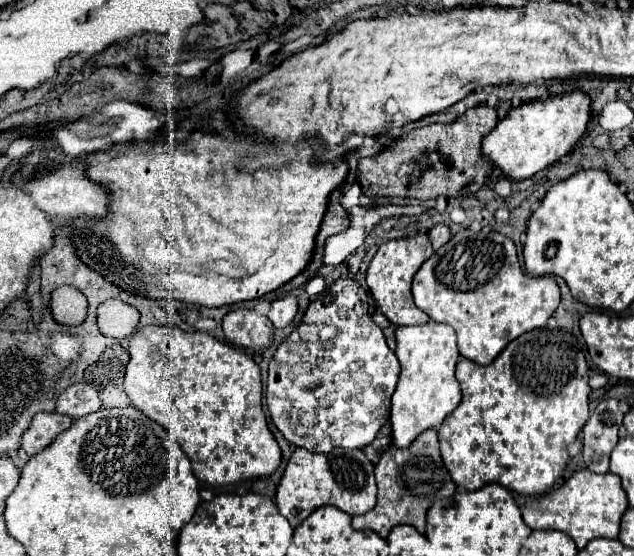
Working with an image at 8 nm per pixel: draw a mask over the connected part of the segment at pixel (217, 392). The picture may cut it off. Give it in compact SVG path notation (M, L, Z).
M147 325L137 329L129 339L127 351L131 359L125 371L125 393L129 395L131 405L173 433L191 459L197 479L209 485L227 485L271 475L279 467L281 449L267 427L261 405L261 371L247 353L237 351L207 333L191 335L169 325Z

